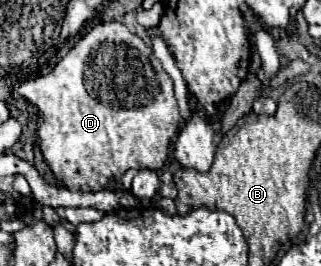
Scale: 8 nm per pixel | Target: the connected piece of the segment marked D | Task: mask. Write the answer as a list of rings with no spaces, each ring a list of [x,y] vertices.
[[[109,21],[109,23],[99,23],[95,25],[47,75],[39,75],[39,77],[33,77],[33,79],[27,79],[19,85],[19,93],[29,101],[33,103],[41,117],[43,117],[43,123],[39,127],[39,139],[41,139],[41,153],[43,153],[43,159],[45,163],[49,165],[49,169],[53,171],[53,175],[57,179],[61,179],[65,183],[65,187],[69,191],[101,191],[101,189],[107,189],[107,183],[109,181],[119,181],[123,177],[125,171],[129,169],[161,169],[165,159],[168,158],[172,141],[179,133],[179,125],[181,125],[181,115],[179,115],[179,107],[177,107],[177,99],[173,95],[173,81],[171,77],[163,71],[159,59],[151,53],[151,47],[147,47],[147,43],[143,39],[139,39],[135,33],[131,33],[123,23],[119,21]]]

